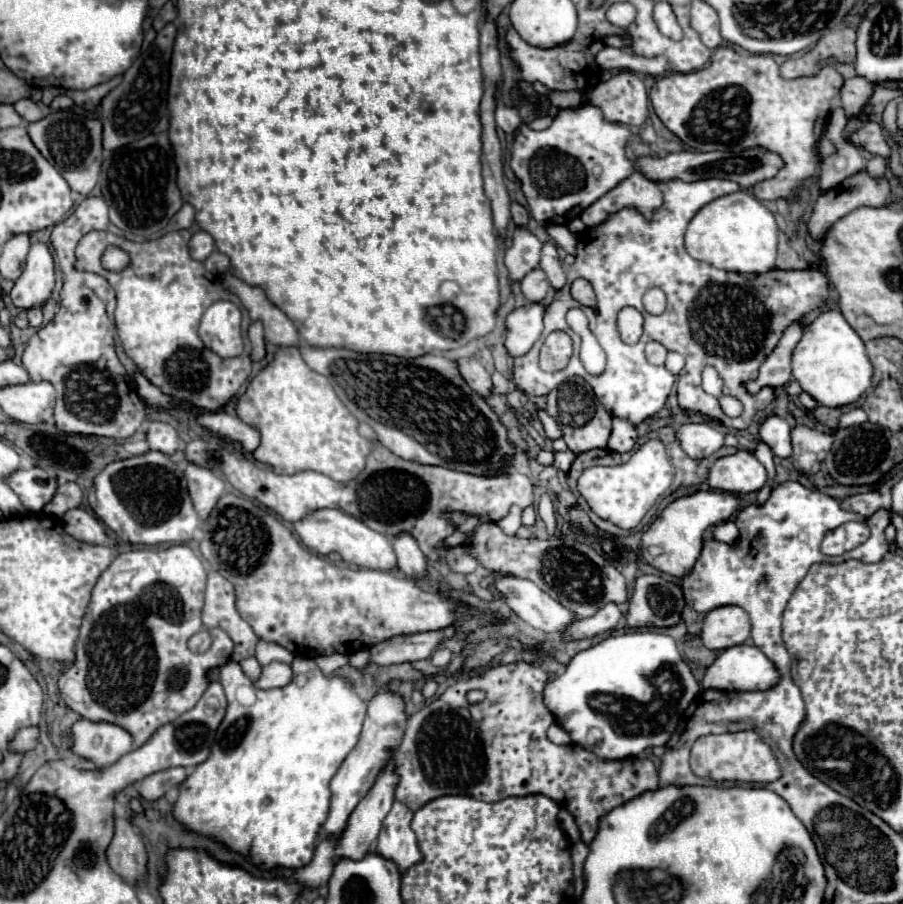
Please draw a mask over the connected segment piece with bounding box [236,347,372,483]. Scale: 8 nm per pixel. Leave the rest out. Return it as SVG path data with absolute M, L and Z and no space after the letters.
M284 347L278 351L276 359L268 363L268 367L264 367L250 381L248 391L238 399L236 411L242 421L260 429L262 441L260 441L260 447L254 451L254 459L272 465L276 473L292 475L298 471L312 469L332 477L334 481L348 483L356 479L356 475L360 475L360 471L364 471L366 467L364 451L370 451L372 445L358 433L358 419L344 407L344 403L340 403L340 397L336 395L330 379L312 371L304 363L298 347Z

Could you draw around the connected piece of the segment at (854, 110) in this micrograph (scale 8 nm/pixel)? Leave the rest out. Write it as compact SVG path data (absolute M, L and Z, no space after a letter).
M852 77L852 79L844 81L844 85L842 85L842 105L846 109L848 119L856 117L862 111L864 103L868 103L868 99L872 95L872 87L874 85L864 77Z

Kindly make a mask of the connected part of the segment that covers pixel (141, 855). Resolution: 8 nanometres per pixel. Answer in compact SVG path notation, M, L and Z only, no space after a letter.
M116 819L116 833L106 851L110 867L130 885L148 877L148 853L142 837L126 819Z

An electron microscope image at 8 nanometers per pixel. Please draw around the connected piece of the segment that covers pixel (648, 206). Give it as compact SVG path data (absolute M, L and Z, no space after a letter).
M634 171L616 189L608 191L604 197L592 203L592 207L588 207L580 215L580 219L586 227L594 227L602 223L610 213L616 213L626 205L632 205L642 215L650 217L662 205L662 193L655 182L649 181L644 175Z

